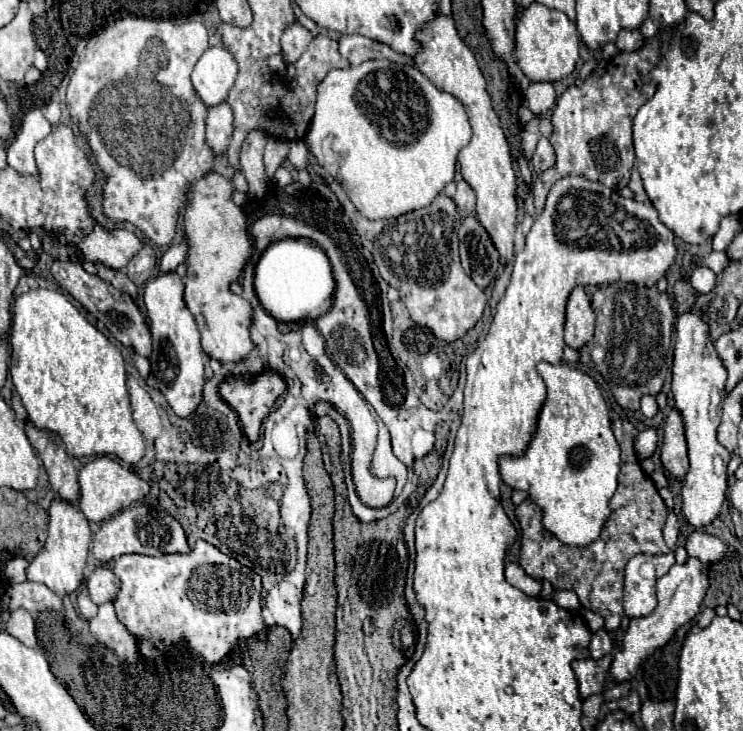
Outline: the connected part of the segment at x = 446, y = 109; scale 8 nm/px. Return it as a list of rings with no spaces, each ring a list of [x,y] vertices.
[[[380,59],[358,67],[332,69],[326,75],[318,85],[316,113],[310,121],[306,143],[318,163],[348,191],[350,201],[364,217],[386,219],[430,205],[454,179],[458,151],[470,137],[466,111],[454,95],[440,91],[418,67]]]

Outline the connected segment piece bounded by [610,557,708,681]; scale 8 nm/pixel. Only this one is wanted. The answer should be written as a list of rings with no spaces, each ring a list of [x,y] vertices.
[[[688,557],[688,561],[682,565],[674,563],[668,571],[668,575],[662,575],[658,579],[656,587],[658,587],[656,609],[646,617],[636,617],[630,621],[630,627],[628,627],[624,641],[622,641],[622,651],[614,657],[614,663],[610,667],[610,675],[618,681],[624,681],[630,675],[634,675],[636,667],[648,655],[652,655],[658,647],[664,647],[680,625],[684,625],[696,617],[696,613],[700,611],[700,603],[708,591],[708,569],[700,559]]]

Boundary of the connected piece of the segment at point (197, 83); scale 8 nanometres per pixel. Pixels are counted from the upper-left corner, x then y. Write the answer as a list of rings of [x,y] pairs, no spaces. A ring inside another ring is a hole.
[[[210,47],[198,59],[192,71],[192,85],[206,107],[226,101],[230,87],[236,81],[238,65],[224,47]]]

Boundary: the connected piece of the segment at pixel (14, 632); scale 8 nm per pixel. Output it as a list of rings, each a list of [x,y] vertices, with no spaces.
[[[24,609],[12,611],[10,619],[8,619],[8,633],[12,637],[16,637],[18,641],[22,641],[26,647],[38,649],[36,623],[34,623],[34,617],[30,615],[30,611],[24,611]]]

